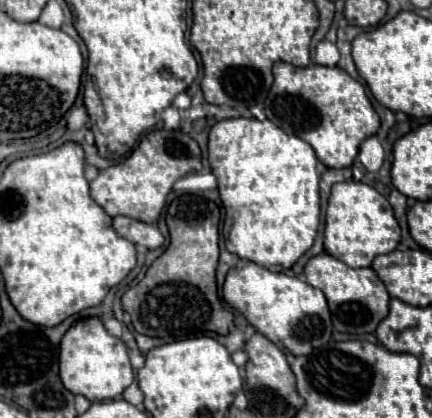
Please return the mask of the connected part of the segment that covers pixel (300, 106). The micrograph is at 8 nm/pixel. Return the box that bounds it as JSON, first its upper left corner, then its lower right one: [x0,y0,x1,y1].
[265,62,379,168]

